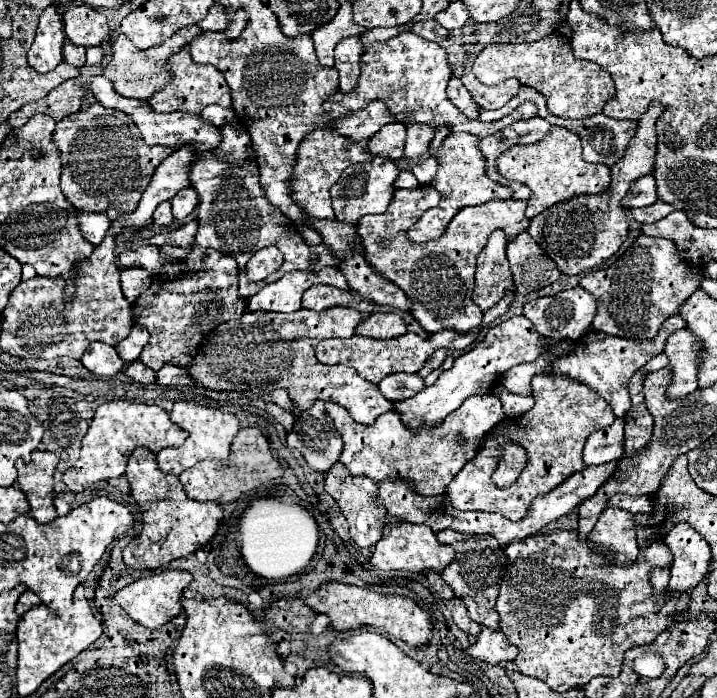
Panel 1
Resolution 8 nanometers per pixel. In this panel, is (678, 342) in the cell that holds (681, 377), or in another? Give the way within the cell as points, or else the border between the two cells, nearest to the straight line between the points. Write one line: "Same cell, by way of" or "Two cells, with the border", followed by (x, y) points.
Same cell, by way of (686, 360)

